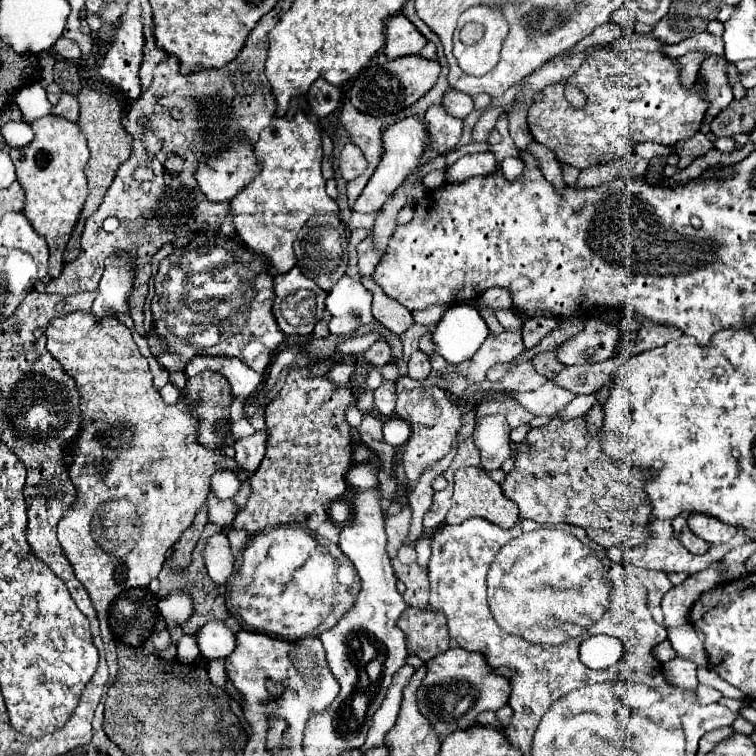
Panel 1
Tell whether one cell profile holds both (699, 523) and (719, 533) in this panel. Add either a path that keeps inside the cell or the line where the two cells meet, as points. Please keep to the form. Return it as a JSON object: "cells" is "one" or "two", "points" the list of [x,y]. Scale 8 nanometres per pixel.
{"cells":"one","points":[[707,534]]}

